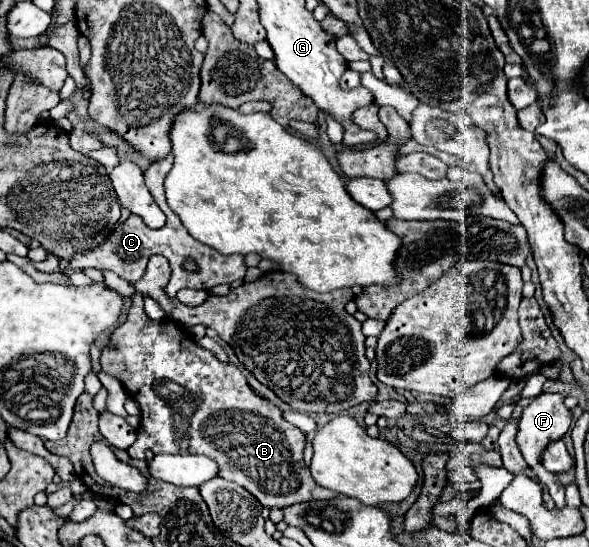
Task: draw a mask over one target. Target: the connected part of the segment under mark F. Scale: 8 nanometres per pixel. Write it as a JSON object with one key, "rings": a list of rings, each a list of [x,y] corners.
{"rings":[[[543,392],[541,396],[537,396],[521,414],[521,420],[519,420],[519,432],[517,432],[517,444],[519,444],[519,450],[523,454],[523,458],[527,460],[529,468],[537,474],[537,480],[541,484],[547,486],[549,490],[549,496],[553,498],[555,506],[557,508],[563,508],[565,506],[565,486],[559,482],[557,474],[549,472],[547,468],[543,468],[541,464],[541,454],[543,450],[555,442],[555,440],[561,440],[563,434],[569,430],[571,426],[571,410],[563,404],[563,396],[561,394],[549,394],[549,392]]]}

